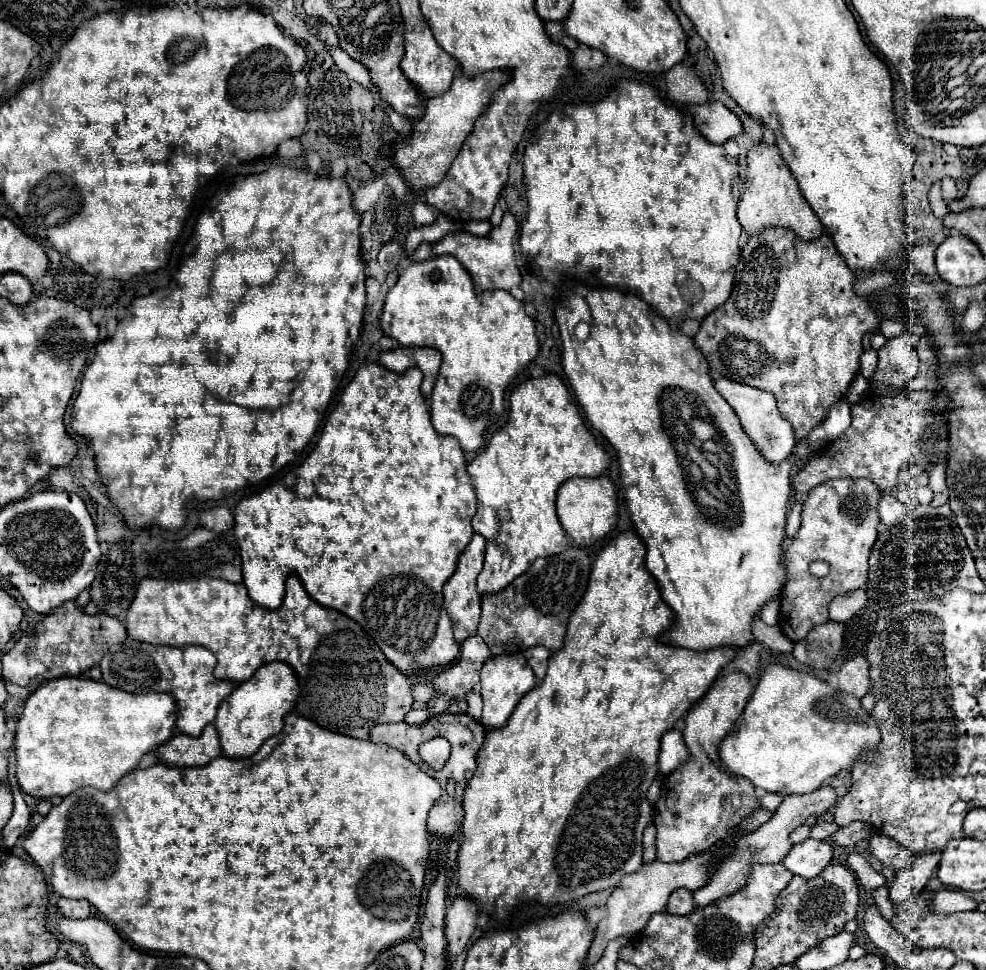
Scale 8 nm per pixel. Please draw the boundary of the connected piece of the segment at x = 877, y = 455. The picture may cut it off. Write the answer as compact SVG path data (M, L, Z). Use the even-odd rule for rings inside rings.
M909 391L897 397L884 397L869 394L859 405L851 409L853 423L839 435L837 441L827 445L823 453L813 455L809 465L805 465L799 475L793 479L797 493L805 495L815 485L833 477L867 477L881 491L897 487L901 467L915 461L929 475L929 487L935 493L947 489L947 459L949 459L949 431L947 431L947 413L933 411L941 397L933 391ZM943 425L939 429L933 429ZM941 431L941 435L939 435Z

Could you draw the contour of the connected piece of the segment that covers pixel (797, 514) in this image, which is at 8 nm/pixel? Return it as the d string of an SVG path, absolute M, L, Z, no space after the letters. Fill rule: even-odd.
M793 503L791 511L789 511L789 517L787 517L787 527L785 527L787 539L795 537L797 529L799 529L799 523L801 523L801 503Z

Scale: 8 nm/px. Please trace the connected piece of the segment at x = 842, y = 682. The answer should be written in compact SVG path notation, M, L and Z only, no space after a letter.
M861 655L849 659L839 669L837 677L839 677L839 689L841 691L861 699L869 691L869 665L867 665L867 659L861 657Z

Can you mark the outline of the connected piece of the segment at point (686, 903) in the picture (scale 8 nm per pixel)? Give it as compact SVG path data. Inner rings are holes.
M677 889L673 891L673 895L669 897L669 905L667 911L673 915L687 915L695 909L695 901L693 901L693 893L689 889Z

